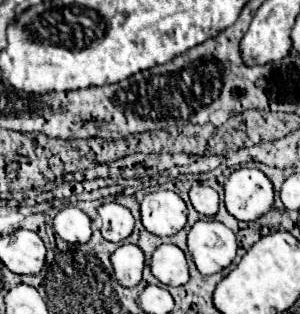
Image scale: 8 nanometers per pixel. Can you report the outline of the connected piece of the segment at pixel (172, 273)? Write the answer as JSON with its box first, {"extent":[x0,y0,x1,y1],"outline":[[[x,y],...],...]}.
{"extent":[150,245,188,287],"outline":[[[176,245],[156,247],[150,261],[150,271],[160,283],[170,287],[180,287],[188,281],[188,263]]]}

